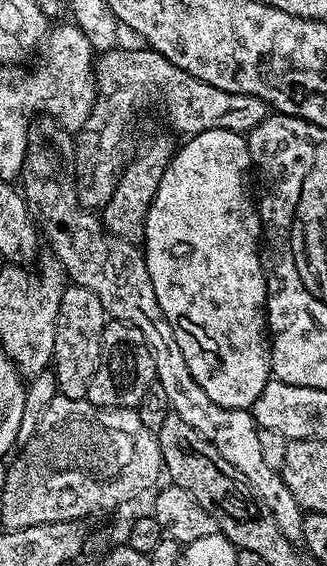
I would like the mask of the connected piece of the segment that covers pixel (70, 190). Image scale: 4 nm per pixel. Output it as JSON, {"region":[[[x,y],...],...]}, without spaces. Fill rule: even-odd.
{"region":[[[41,114],[30,123],[25,165],[21,167],[19,180],[25,183],[25,203],[29,205],[44,239],[45,236],[49,239],[57,255],[54,256],[56,263],[64,268],[66,277],[72,283],[91,290],[91,294],[103,302],[106,313],[114,321],[129,324],[143,334],[155,362],[156,383],[163,386],[172,415],[183,418],[191,430],[199,430],[199,434],[203,434],[203,438],[219,450],[224,460],[231,462],[238,477],[244,480],[245,476],[248,491],[273,517],[286,538],[300,541],[303,510],[295,502],[291,490],[287,490],[287,482],[283,482],[280,472],[271,470],[263,459],[259,428],[252,411],[224,408],[211,402],[211,398],[203,394],[203,386],[191,378],[191,370],[187,370],[187,362],[183,359],[183,350],[179,350],[179,342],[175,342],[175,334],[163,310],[159,310],[159,298],[155,298],[155,286],[151,286],[151,274],[147,274],[144,251],[134,241],[112,236],[106,230],[102,217],[86,208],[78,198],[75,172],[71,167],[74,151],[74,137],[53,117]]]}

